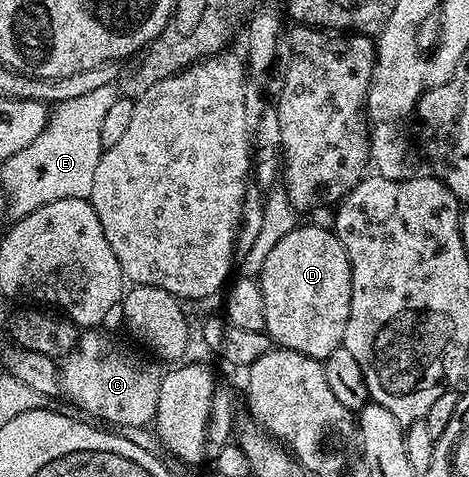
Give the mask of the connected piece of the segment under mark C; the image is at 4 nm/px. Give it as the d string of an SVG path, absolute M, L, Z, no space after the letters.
M84 330L80 334L79 344L62 360L59 369L62 394L67 394L84 411L84 416L92 415L87 416L92 420L119 429L143 427L146 423L148 426L155 418L164 372L159 371L158 362L150 363L146 354L143 356L130 351L125 344L118 343L109 332L103 330Z

